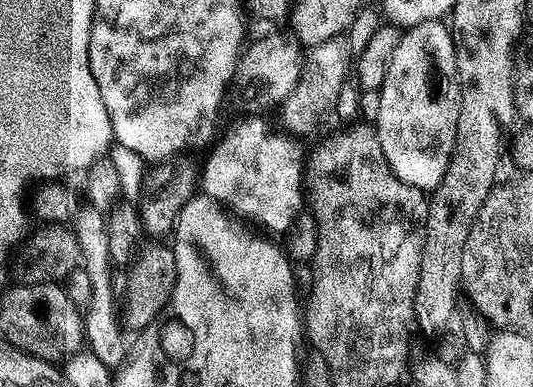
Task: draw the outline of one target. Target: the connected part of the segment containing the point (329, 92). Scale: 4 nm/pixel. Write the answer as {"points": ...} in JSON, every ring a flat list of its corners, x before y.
{"points":[[334,36,316,46,311,47,303,57,302,68,296,87,280,104,283,127,298,136,313,130,322,118,333,111,338,89,352,66,352,50,348,46,347,37]]}

